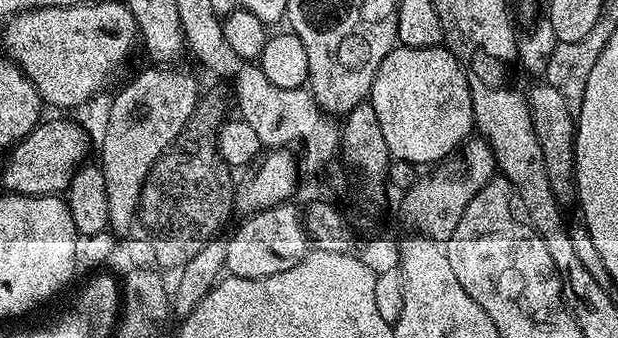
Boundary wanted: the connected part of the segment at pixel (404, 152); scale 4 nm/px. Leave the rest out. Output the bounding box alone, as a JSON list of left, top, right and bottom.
[370,44,474,167]

